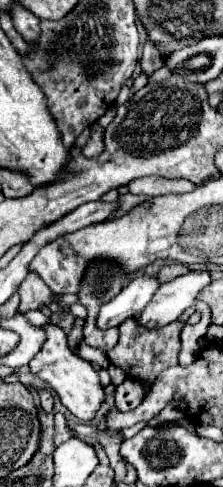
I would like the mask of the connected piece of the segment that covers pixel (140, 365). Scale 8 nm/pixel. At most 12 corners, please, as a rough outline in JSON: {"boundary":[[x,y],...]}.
{"boundary":[[182,321],[120,325],[110,363],[144,383],[178,363]]}

